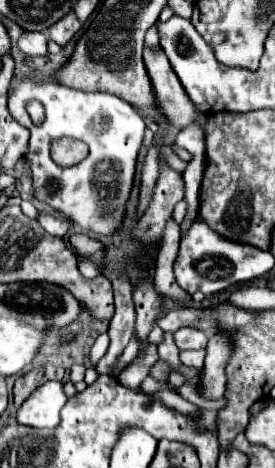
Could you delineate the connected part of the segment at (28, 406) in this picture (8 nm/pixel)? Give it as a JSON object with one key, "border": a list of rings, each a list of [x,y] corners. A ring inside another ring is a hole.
{"border":[[[46,381],[24,401],[16,419],[20,425],[54,429],[60,423],[60,409],[66,401],[68,397],[64,395],[64,383]]]}

